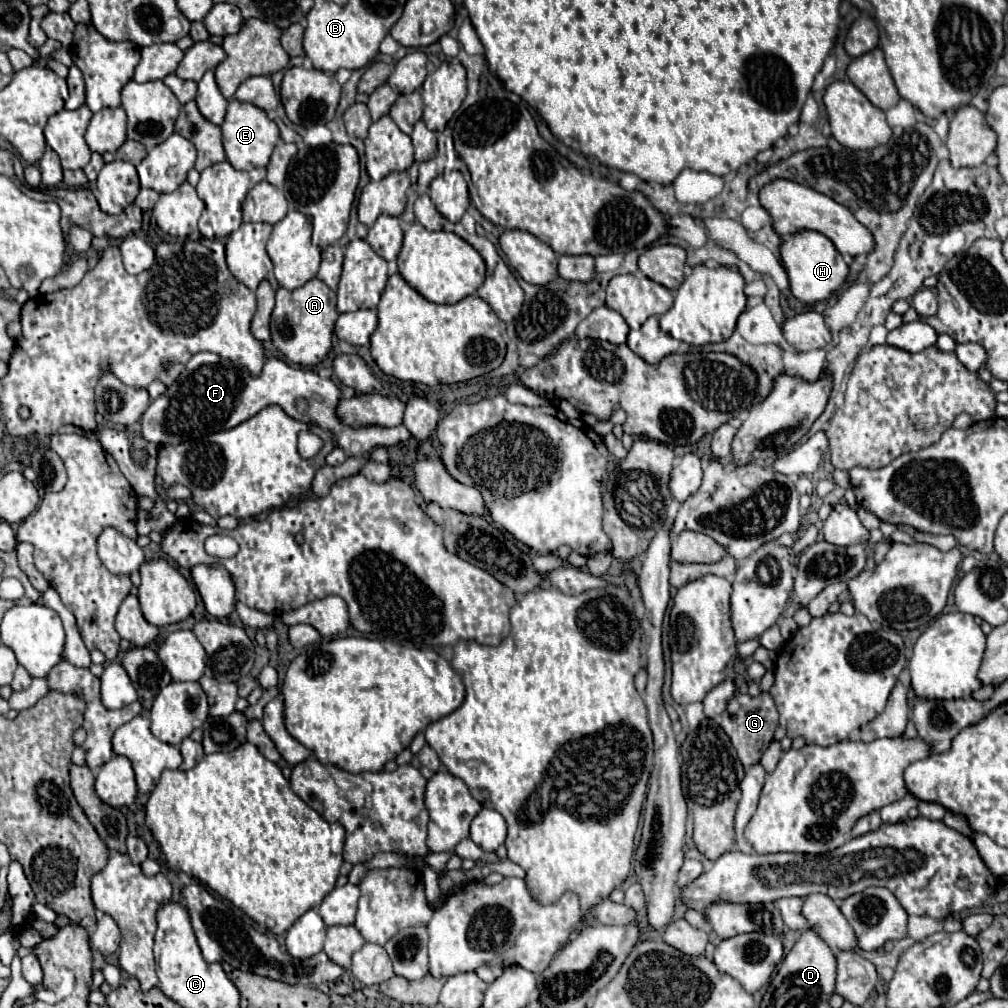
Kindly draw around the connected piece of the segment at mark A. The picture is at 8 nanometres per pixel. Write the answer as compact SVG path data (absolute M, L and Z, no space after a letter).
M319 279L307 281L303 287L293 291L279 287L275 309L271 313L271 339L273 345L293 363L303 367L313 367L323 361L331 349L335 319L339 317L335 309L337 295Z

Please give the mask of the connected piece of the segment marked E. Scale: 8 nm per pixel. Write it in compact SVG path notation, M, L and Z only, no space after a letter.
M239 99L229 101L225 121L221 123L221 131L223 131L223 147L225 147L227 161L235 169L245 169L245 171L255 169L255 167L265 167L275 149L275 143L279 141L279 129L265 115L265 111L251 103L243 103Z

